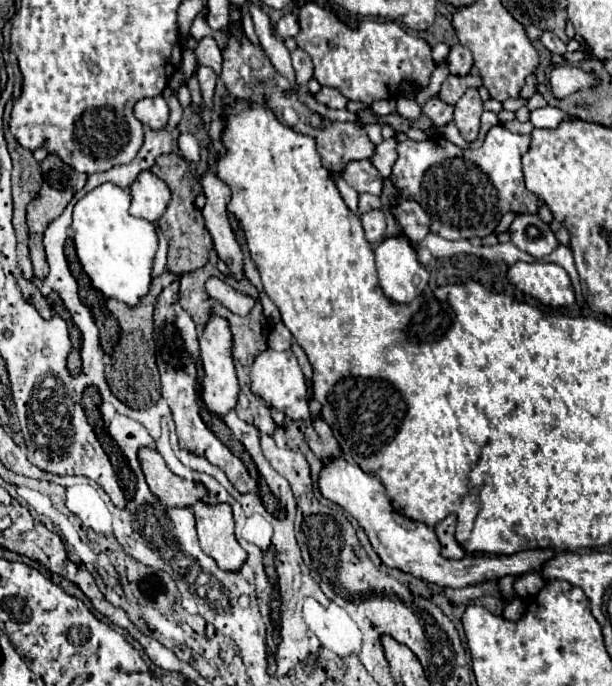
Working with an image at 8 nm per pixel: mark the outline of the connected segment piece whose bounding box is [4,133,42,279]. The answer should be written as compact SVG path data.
M4 133L8 141L8 151L14 163L12 171L12 197L14 197L14 229L16 229L16 239L18 239L18 265L24 273L26 279L34 279L32 273L32 263L28 255L28 227L26 224L26 205L38 195L40 185L42 185L42 173L40 173L40 163L32 157L32 151L22 149L18 141L10 135Z

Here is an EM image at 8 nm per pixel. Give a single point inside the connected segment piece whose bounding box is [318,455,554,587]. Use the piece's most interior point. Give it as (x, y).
(410, 546)

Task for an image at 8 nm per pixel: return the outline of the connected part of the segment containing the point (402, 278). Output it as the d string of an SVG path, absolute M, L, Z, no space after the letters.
M394 235L394 237L384 237L378 247L374 249L376 253L376 269L378 269L378 279L380 287L384 289L384 295L396 303L410 303L414 297L419 296L429 283L429 273L418 263L416 259L416 249L412 247L412 241L406 235Z

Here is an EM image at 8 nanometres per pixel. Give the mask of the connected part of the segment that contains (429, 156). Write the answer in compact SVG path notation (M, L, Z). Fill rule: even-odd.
M494 125L486 135L484 145L478 149L460 149L454 143L450 143L444 135L432 135L426 141L406 139L398 143L398 159L394 163L390 179L406 199L414 199L424 207L424 211L432 219L432 233L442 235L444 239L486 237L496 229L504 213L538 213L540 209L540 199L526 189L522 179L520 157L528 151L528 145L530 135L512 133L504 125Z

